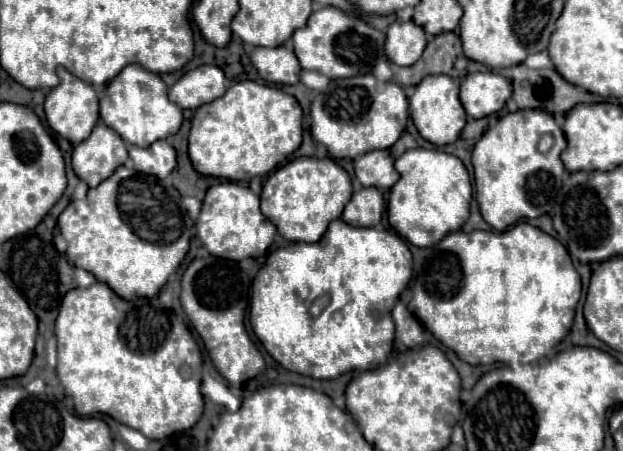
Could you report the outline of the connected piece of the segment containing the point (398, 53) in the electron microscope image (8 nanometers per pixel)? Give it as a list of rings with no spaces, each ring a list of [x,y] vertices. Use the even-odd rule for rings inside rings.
[[[395,21],[387,29],[385,55],[395,65],[413,65],[425,51],[427,37],[419,25],[413,21]]]

